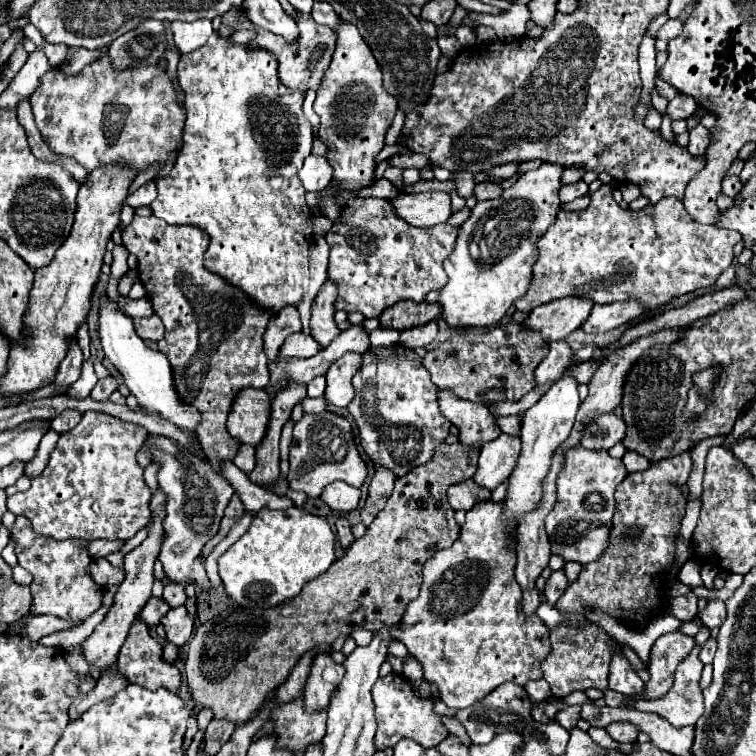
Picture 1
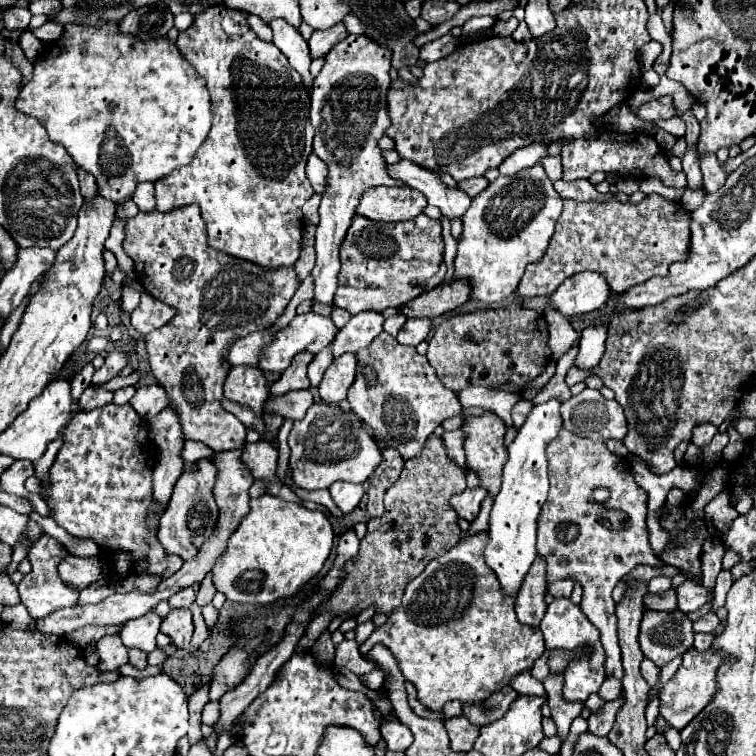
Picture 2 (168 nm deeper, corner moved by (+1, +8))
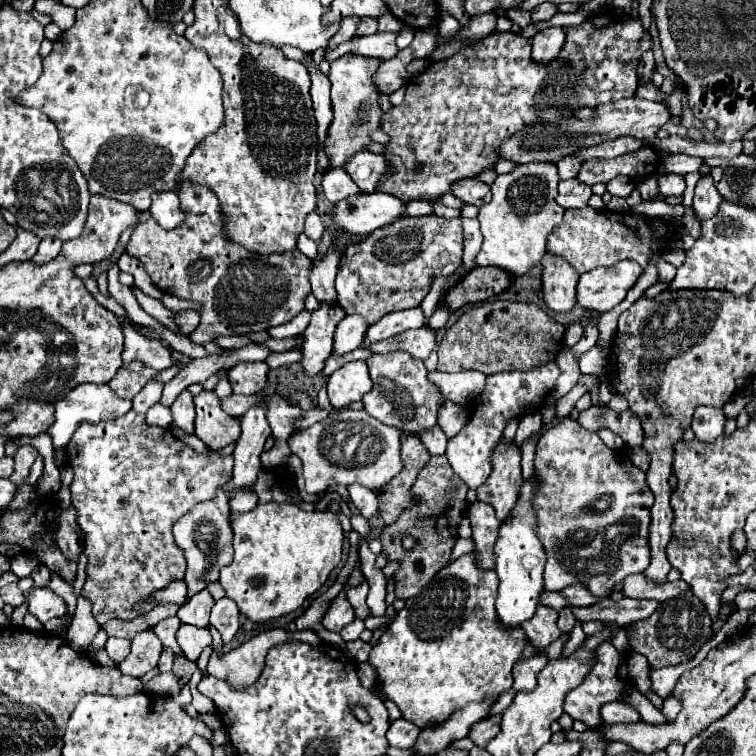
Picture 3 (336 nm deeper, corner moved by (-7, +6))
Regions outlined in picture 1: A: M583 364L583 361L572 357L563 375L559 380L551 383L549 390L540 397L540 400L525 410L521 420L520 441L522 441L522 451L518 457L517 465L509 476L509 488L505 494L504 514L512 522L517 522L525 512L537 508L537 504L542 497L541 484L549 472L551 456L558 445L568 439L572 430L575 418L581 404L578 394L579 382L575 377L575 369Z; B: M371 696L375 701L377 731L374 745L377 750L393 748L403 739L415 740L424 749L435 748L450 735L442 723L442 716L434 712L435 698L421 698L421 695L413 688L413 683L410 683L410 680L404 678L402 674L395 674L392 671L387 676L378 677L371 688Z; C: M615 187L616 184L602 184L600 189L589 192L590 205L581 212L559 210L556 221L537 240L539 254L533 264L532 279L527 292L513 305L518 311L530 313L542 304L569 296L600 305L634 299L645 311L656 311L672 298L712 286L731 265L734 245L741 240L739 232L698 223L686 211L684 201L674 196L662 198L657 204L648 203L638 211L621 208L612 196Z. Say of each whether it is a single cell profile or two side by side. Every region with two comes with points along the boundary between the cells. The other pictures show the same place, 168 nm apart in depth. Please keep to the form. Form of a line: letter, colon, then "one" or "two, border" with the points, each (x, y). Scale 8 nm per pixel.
A: one
B: one
C: one

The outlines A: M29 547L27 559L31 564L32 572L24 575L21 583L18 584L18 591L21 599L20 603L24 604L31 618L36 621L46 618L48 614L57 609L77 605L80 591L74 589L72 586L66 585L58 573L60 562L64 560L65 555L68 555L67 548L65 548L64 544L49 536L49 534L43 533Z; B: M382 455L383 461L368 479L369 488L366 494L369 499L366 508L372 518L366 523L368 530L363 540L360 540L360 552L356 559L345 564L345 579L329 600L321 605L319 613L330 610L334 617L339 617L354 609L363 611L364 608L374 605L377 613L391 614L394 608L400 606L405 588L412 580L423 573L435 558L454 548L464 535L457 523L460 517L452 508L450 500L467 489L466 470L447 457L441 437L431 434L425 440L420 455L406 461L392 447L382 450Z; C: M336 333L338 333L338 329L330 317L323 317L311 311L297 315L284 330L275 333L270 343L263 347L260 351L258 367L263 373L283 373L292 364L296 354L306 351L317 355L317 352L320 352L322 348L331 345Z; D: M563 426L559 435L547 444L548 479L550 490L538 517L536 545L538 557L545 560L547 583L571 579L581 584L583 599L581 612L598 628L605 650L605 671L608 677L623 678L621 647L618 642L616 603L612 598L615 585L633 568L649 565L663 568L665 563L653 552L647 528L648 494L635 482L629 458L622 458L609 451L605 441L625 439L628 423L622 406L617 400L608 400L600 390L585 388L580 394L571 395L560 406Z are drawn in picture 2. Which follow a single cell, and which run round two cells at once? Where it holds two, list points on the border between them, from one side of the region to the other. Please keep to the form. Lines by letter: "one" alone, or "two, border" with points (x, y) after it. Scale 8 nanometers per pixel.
A: one
B: two, border (405, 461), (399, 476), (384, 494), (383, 513), (372, 517)
C: one
D: two, border (561, 427), (582, 437), (604, 443)

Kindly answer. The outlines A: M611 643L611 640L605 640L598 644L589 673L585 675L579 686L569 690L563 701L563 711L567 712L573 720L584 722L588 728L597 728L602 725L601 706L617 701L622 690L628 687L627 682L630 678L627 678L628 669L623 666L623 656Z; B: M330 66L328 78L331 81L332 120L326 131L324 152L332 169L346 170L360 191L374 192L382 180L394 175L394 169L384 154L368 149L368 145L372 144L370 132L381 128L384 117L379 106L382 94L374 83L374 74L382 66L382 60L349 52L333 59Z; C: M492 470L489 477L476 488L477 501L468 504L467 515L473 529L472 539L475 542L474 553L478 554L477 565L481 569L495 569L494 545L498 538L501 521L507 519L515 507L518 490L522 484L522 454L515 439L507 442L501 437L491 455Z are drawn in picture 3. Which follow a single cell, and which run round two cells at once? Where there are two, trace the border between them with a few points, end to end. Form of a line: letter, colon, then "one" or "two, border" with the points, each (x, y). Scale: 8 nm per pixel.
A: one
B: two, border (368, 150), (358, 152), (344, 165), (344, 168)
C: two, border (477, 500), (488, 503), (500, 521)

